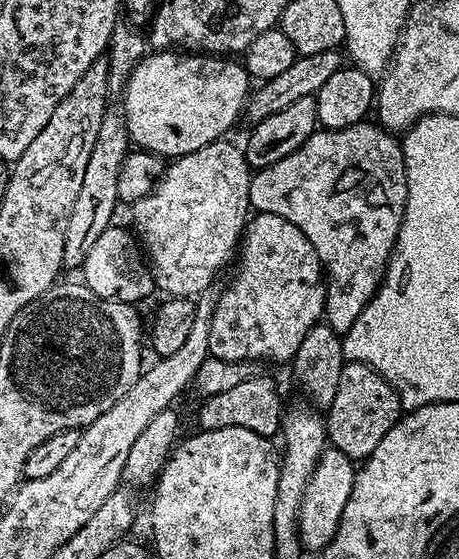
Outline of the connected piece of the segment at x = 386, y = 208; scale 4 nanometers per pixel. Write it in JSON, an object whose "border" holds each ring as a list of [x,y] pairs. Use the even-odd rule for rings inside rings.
{"border":[[[374,122],[316,130],[299,148],[292,150],[288,158],[280,158],[280,162],[270,168],[257,169],[251,178],[250,188],[250,207],[255,213],[276,214],[292,222],[292,226],[299,228],[308,242],[312,242],[322,263],[326,286],[324,322],[339,334],[352,330],[354,319],[378,293],[386,276],[390,251],[400,234],[407,198],[402,141],[395,133],[387,132]]]}

